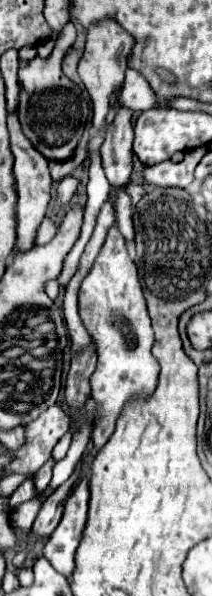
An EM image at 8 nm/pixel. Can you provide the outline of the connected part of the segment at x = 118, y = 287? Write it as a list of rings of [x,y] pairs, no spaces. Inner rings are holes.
[[[116,225],[108,229],[100,253],[90,273],[80,285],[78,313],[82,317],[84,327],[90,331],[98,353],[98,365],[90,377],[90,397],[98,403],[98,421],[92,431],[92,441],[94,447],[100,449],[110,439],[110,433],[114,431],[116,419],[124,403],[132,401],[134,397],[150,395],[152,389],[156,389],[160,373],[160,365],[150,351],[154,345],[154,333],[138,281],[138,271],[134,261],[130,259],[126,241],[116,229]]]

